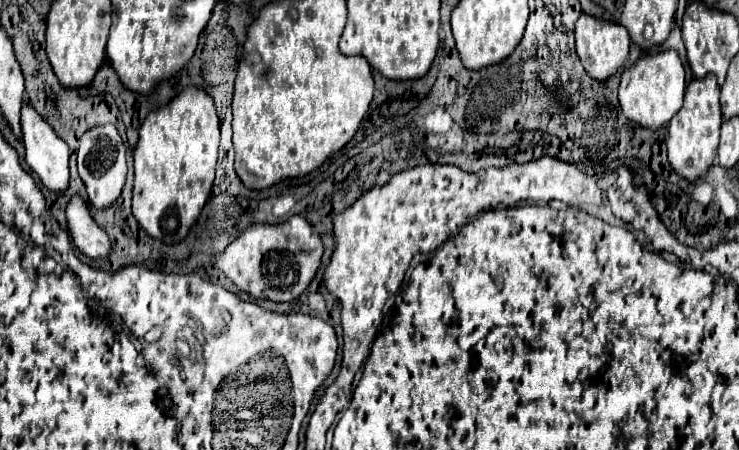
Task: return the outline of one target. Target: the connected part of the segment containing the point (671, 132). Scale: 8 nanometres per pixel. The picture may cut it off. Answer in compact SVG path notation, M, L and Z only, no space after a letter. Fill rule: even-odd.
M708 74L706 78L700 80L692 80L686 86L684 106L668 122L668 160L672 168L688 182L694 182L696 178L706 174L706 170L714 162L716 148L718 148L718 130L722 122L718 94L720 92L714 74Z

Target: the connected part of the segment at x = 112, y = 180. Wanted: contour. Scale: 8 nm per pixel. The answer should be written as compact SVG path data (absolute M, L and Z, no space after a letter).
M114 124L94 126L80 138L78 156L78 172L86 186L88 200L94 208L108 208L122 192L126 180L126 158L124 158L124 144Z

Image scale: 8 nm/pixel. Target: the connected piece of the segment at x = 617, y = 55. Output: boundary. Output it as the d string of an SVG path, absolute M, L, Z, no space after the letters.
M582 12L578 22L576 22L574 34L576 34L576 54L578 54L584 70L596 80L606 80L618 68L622 68L624 62L628 60L630 36L628 36L628 30L622 24L606 22L602 18L596 18L596 16Z

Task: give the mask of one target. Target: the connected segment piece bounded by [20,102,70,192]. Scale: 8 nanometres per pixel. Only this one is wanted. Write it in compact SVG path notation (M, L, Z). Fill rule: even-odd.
M22 104L22 142L26 148L26 164L40 176L42 184L52 192L62 192L68 186L68 158L70 150L64 140L56 136L52 126L28 104Z

